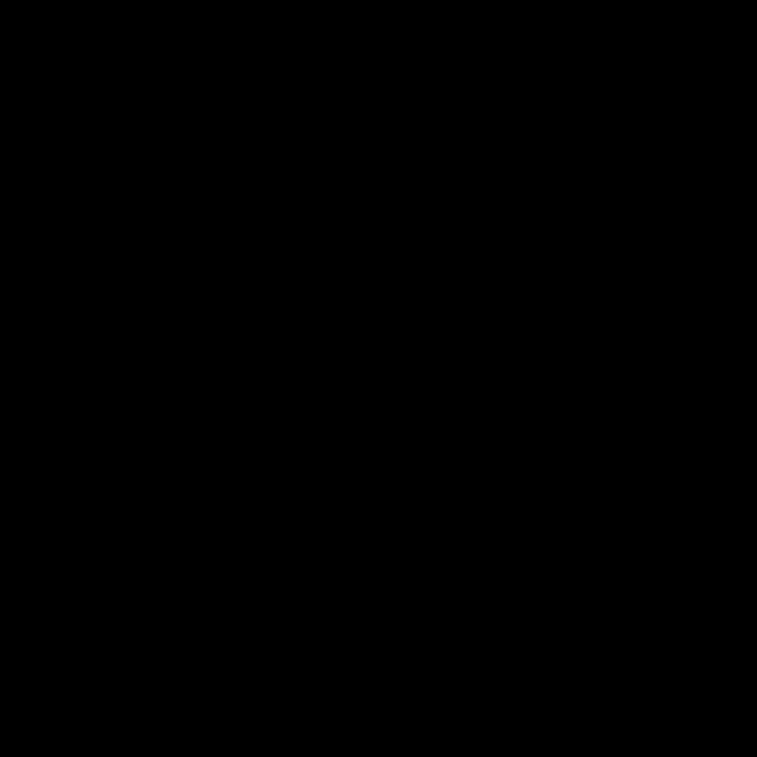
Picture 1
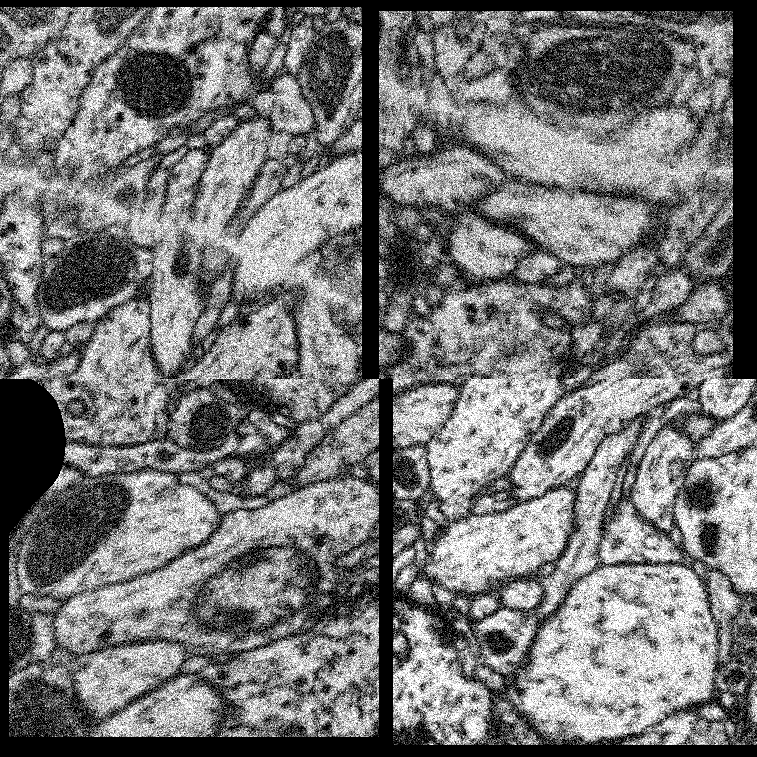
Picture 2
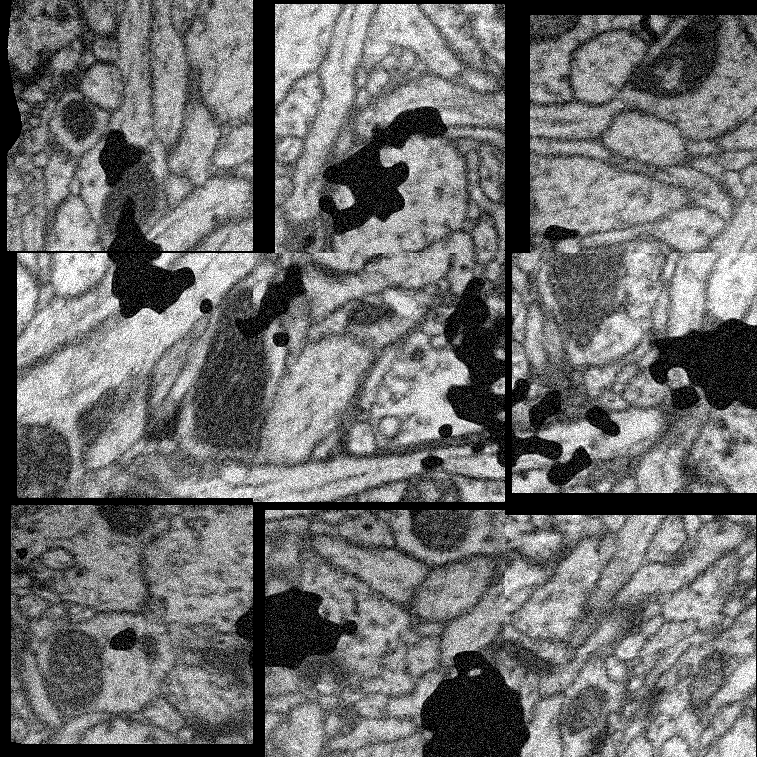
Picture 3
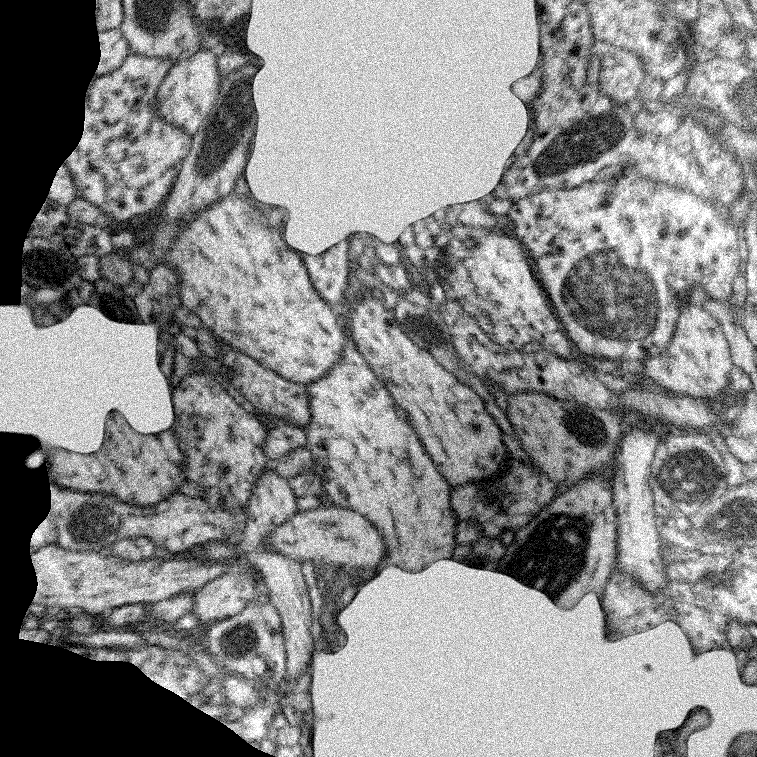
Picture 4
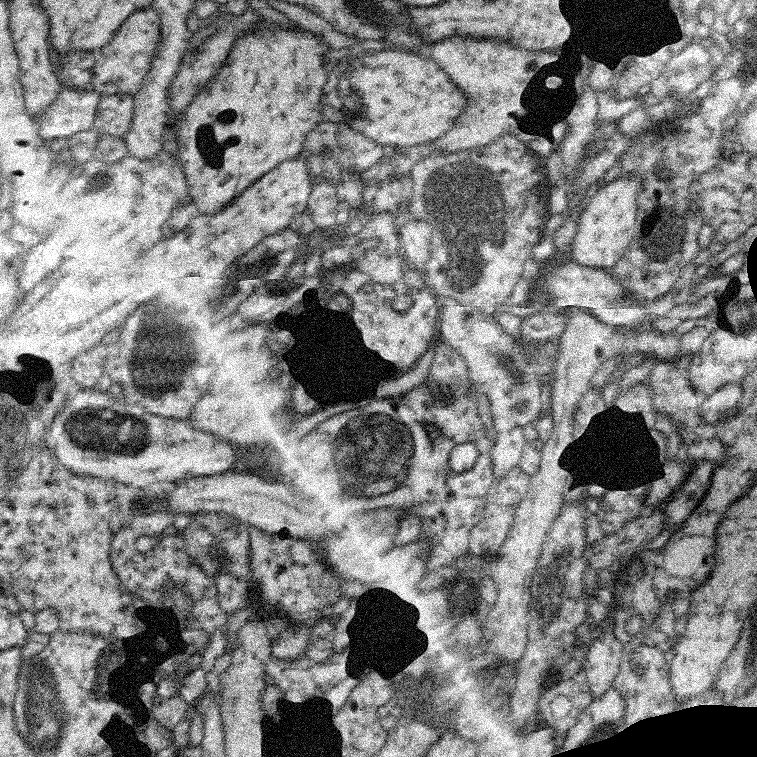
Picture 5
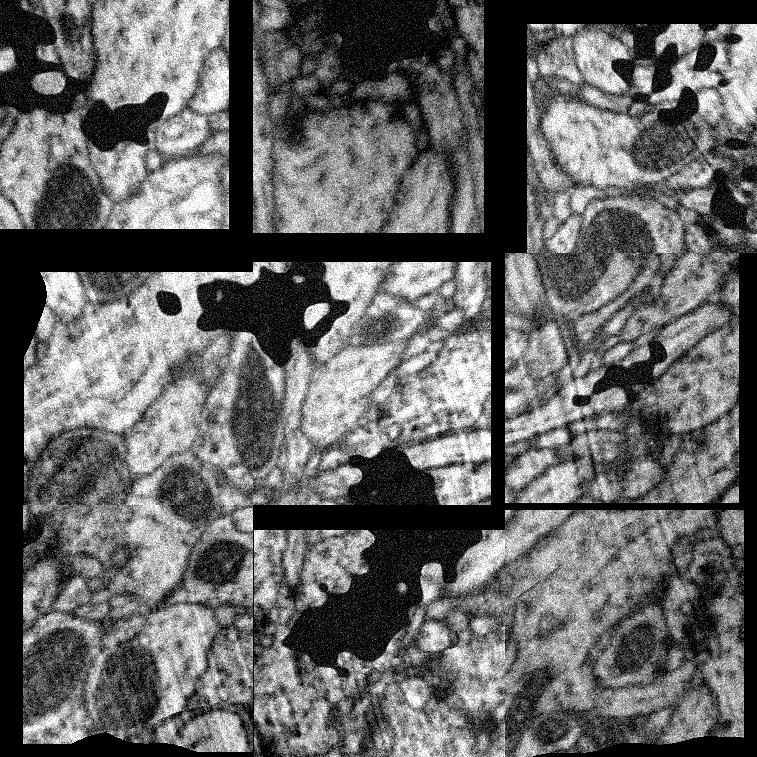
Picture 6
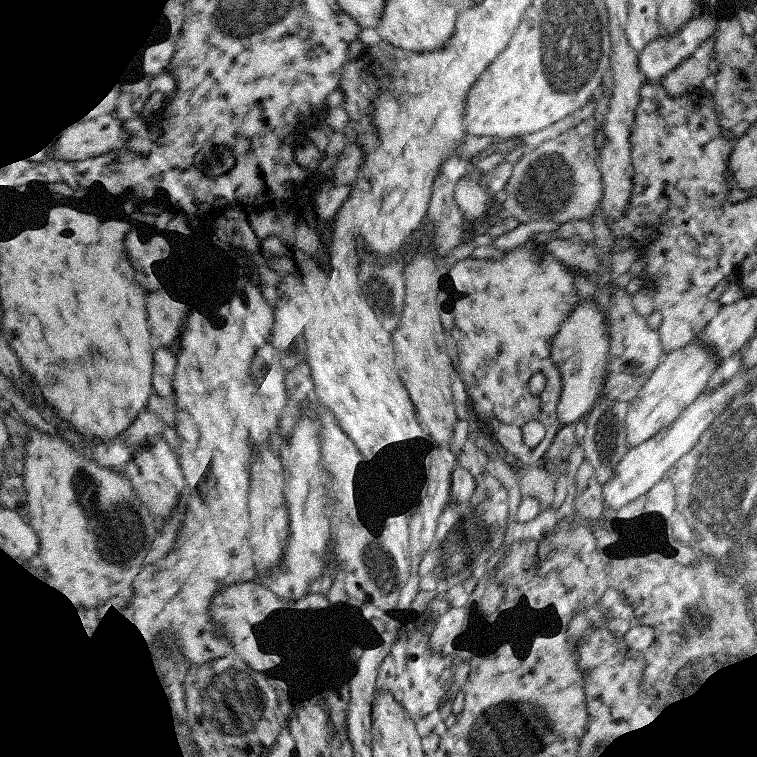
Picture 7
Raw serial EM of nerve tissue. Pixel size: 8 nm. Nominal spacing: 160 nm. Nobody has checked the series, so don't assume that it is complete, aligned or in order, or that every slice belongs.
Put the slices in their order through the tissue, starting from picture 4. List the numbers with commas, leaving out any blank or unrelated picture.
4, 5, 3, 6, 7, 2

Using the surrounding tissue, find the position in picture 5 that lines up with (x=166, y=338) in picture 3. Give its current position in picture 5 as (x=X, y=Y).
(x=80, y=337)

